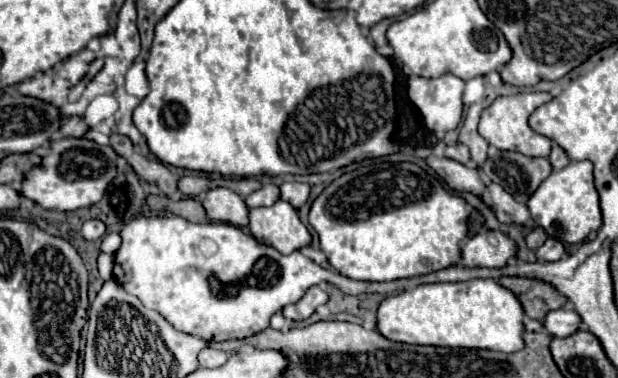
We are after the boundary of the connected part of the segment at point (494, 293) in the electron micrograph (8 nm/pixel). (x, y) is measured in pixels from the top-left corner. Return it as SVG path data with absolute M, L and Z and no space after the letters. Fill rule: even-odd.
M470 279L462 283L430 283L412 291L386 297L376 313L376 329L390 341L410 345L490 349L514 353L524 347L522 341L522 305L494 279Z

